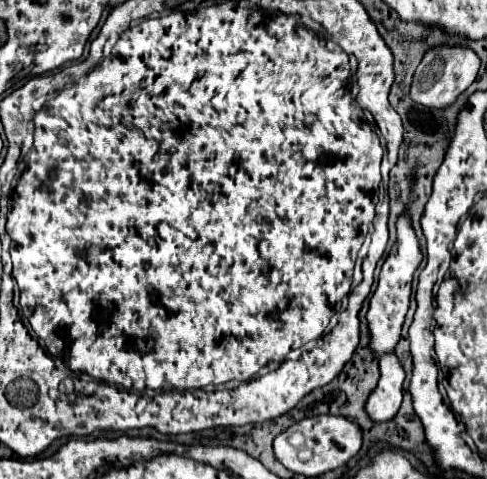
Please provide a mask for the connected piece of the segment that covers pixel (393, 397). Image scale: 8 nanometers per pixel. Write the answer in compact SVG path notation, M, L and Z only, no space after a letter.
M395 353L383 355L383 359L379 359L379 369L381 379L365 403L365 411L373 423L391 421L397 415L405 379L405 371Z

